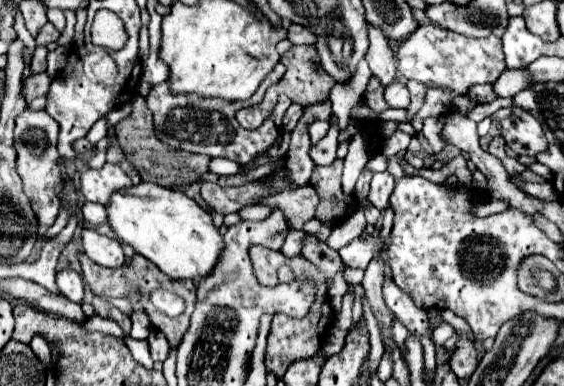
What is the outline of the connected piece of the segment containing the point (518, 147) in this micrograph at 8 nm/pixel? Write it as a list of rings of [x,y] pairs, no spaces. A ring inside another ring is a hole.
[[[506,107],[496,111],[492,115],[492,123],[500,129],[500,135],[506,139],[506,145],[514,155],[536,157],[548,147],[538,119],[520,107]]]

